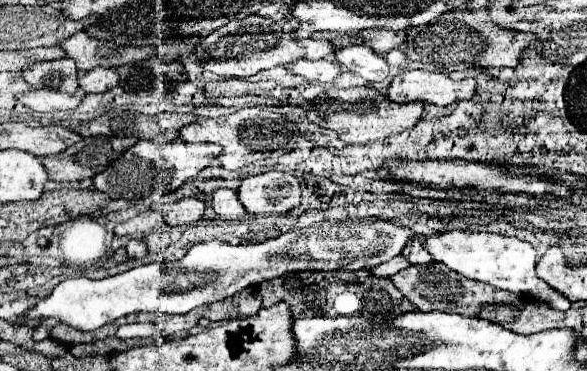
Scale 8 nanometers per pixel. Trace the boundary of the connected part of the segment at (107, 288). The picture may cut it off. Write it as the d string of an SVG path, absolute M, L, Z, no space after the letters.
M346 219L346 221L322 221L322 223L316 223L316 225L310 225L310 227L292 229L292 231L288 231L288 233L282 233L282 235L276 237L276 239L268 239L268 241L256 243L256 245L250 243L250 245L238 245L238 247L234 247L234 245L228 245L228 243L222 243L222 241L196 243L194 247L188 249L188 253L186 253L180 261L148 263L148 265L140 265L140 267L134 267L134 269L124 271L124 273L120 273L120 275L104 277L104 279L98 279L98 281L86 279L86 277L66 279L66 281L58 283L58 285L54 287L54 291L52 291L46 299L40 299L40 301L38 301L32 309L28 309L22 317L24 317L26 321L32 321L32 319L54 319L54 321L58 321L58 323L62 323L62 325L68 325L68 327L76 329L76 331L96 331L96 329L100 329L102 325L108 325L108 323L112 323L112 321L116 321L118 317L124 317L124 315L128 315L128 313L156 311L156 313L180 313L180 315L184 315L184 313L188 313L188 311L192 311L192 309L196 309L196 307L222 301L222 299L232 297L232 295L236 295L236 293L240 293L240 291L244 291L244 289L248 289L248 287L252 287L252 285L256 287L256 285L260 285L260 283L264 283L264 281L276 279L276 277L280 277L280 275L284 275L284 273L292 273L292 271L342 271L342 269L344 269L344 271L360 271L360 269L372 269L372 267L376 267L376 265L380 265L380 263L384 263L384 261L390 261L394 255L398 255L398 253L404 249L404 245L408 243L408 239L418 239L418 235L412 235L408 229L404 229L404 227L402 227L400 223L396 223L396 221L386 221L386 219Z

